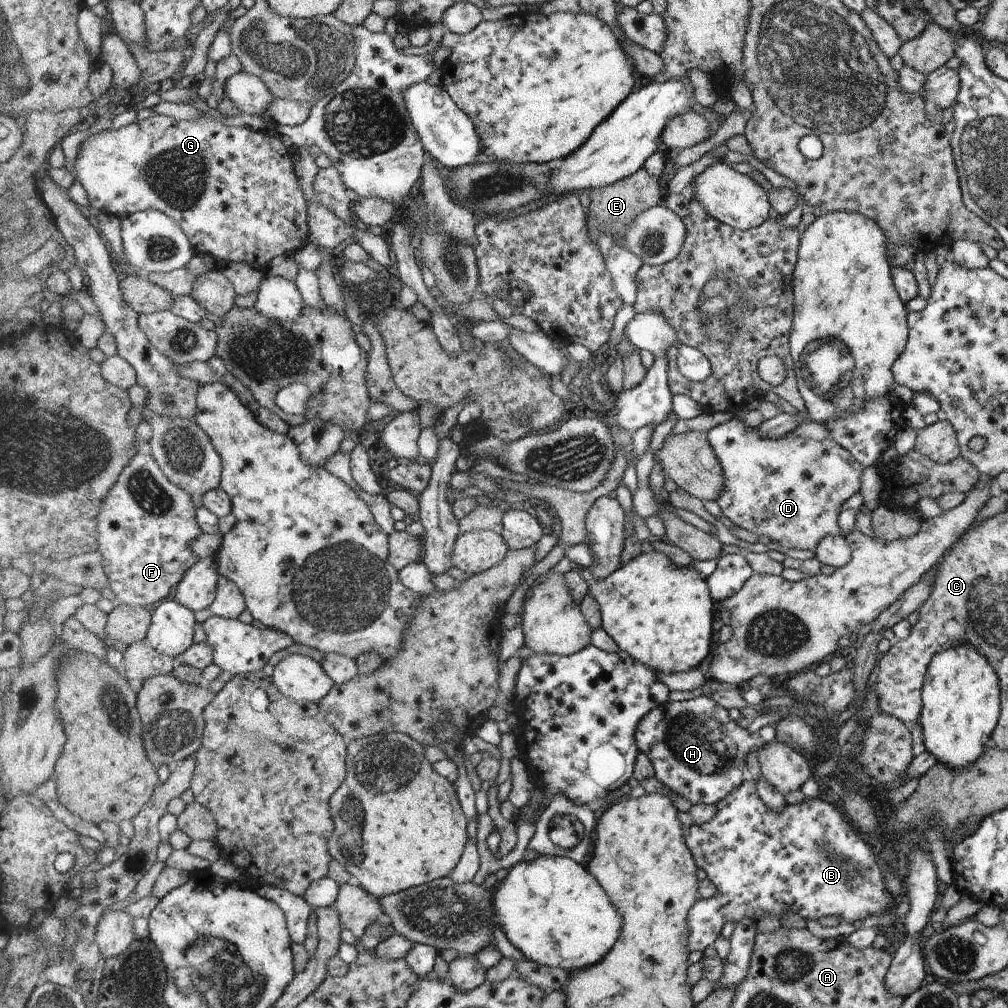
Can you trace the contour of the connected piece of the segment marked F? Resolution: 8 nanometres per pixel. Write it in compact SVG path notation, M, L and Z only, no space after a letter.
M136 455L98 510L99 552L118 603L145 607L173 597L176 587L201 560L195 550L196 544L205 534L199 520L201 506L198 496L168 478L154 455Z

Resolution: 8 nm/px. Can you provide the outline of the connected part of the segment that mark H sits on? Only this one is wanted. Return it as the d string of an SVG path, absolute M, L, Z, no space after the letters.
M700 696L684 702L668 702L646 714L636 730L636 745L646 754L654 766L655 777L668 790L686 798L692 805L718 805L726 797L740 788L742 772L746 768L746 754L760 752L765 744L759 744L754 734L738 726L730 718L728 710L719 706L712 698Z

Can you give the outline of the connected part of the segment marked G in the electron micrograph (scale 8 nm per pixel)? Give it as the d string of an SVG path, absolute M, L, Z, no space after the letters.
M208 113L199 119L176 120L170 116L157 115L156 117L144 118L141 122L124 125L123 128L108 129L100 134L90 136L80 146L78 158L74 162L74 168L79 181L89 194L92 207L100 212L113 213L120 218L129 216L132 213L146 211L150 209L160 210L168 216L172 216L180 226L187 232L195 250L201 254L212 256L216 262L216 267L225 268L230 262L246 262L253 268L270 267L271 262L277 257L288 255L288 252L298 251L302 244L309 241L308 212L306 212L306 200L302 196L302 188L298 182L298 176L294 174L294 160L284 144L276 136L270 136L270 132L252 132L244 127L228 126L221 120L212 118Z

